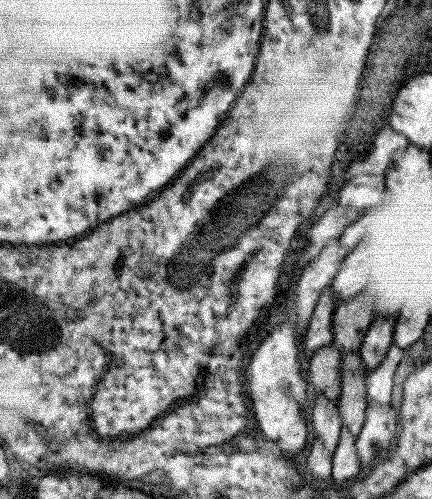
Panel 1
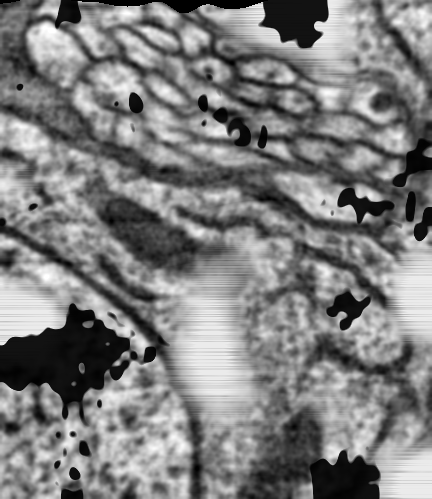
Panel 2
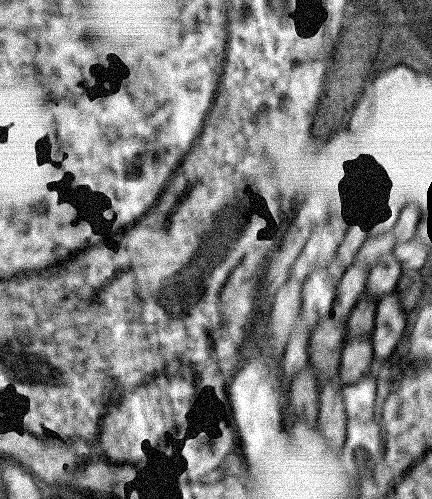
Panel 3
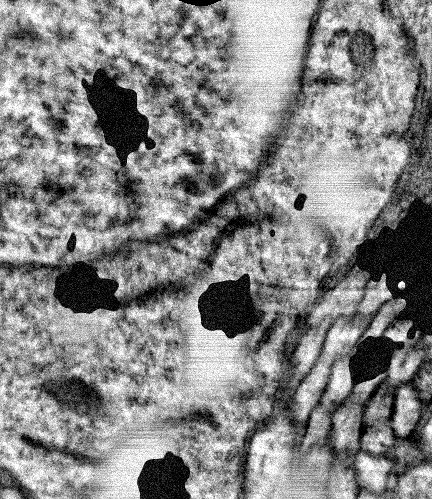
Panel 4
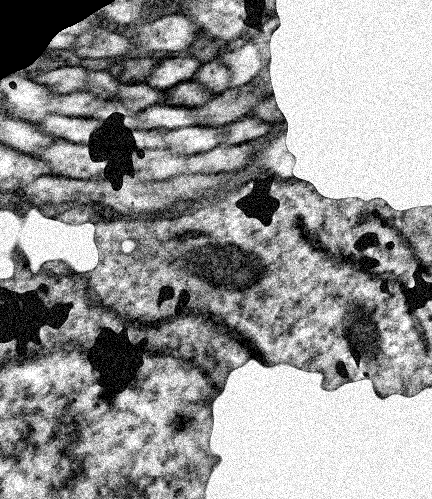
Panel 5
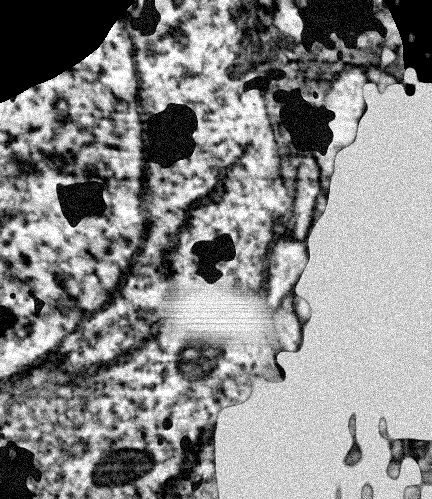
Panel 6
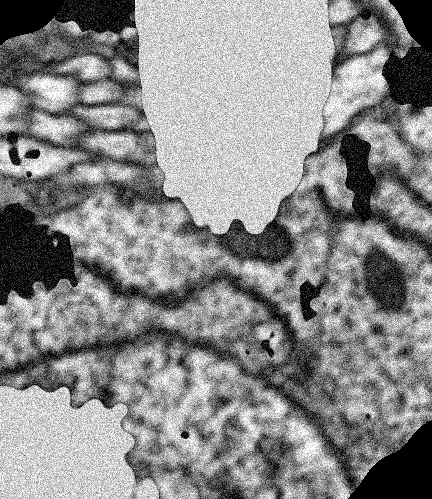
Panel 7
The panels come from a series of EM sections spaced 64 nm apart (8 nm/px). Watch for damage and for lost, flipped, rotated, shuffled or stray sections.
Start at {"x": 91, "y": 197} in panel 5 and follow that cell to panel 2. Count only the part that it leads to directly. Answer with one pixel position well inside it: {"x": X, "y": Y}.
{"x": 101, "y": 120}

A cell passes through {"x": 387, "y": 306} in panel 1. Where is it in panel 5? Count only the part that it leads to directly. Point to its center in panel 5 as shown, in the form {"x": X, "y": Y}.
{"x": 190, "y": 93}

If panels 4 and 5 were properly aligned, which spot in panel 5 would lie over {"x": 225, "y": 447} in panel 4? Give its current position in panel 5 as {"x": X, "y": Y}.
{"x": 310, "y": 196}

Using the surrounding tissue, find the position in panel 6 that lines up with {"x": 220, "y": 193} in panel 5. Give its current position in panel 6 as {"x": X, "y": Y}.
{"x": 277, "y": 345}

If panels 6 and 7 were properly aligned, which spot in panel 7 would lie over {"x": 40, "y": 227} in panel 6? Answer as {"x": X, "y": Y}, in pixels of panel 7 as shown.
{"x": 171, "y": 430}

